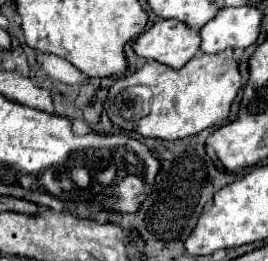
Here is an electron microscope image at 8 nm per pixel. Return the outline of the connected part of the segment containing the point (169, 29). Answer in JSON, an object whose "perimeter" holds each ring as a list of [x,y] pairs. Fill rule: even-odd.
{"perimeter":[[[163,19],[143,31],[131,47],[139,57],[153,59],[169,67],[183,67],[199,53],[199,43],[199,31],[181,25],[181,21]]]}

